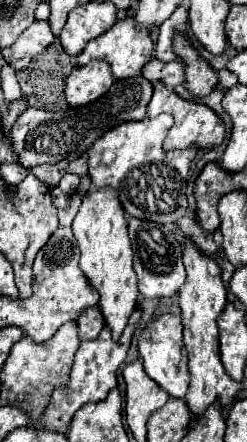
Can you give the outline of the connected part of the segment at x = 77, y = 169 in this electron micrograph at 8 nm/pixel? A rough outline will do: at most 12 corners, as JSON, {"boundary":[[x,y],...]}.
{"boundary":[[86,157],[68,163],[66,171],[74,175],[86,175]]}

